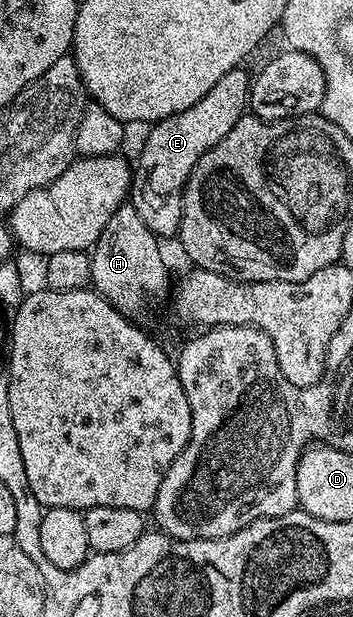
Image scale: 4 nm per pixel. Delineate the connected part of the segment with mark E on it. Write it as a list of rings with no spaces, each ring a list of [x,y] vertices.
[[[244,66],[231,69],[231,73],[227,73],[227,77],[220,79],[205,96],[199,97],[199,101],[195,101],[195,105],[191,105],[191,109],[183,109],[183,113],[175,113],[148,128],[149,136],[146,137],[145,144],[141,147],[141,156],[138,157],[137,163],[135,159],[131,184],[131,205],[139,213],[139,217],[143,217],[143,225],[147,225],[147,229],[151,229],[153,235],[158,237],[176,236],[180,232],[183,193],[199,157],[203,157],[203,153],[207,153],[207,149],[219,145],[219,141],[223,141],[223,137],[227,137],[227,133],[231,133],[231,129],[235,129],[237,122],[246,115],[251,75],[245,70]]]

